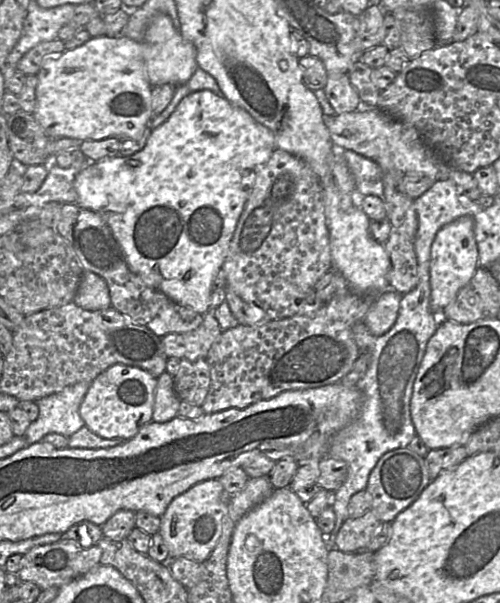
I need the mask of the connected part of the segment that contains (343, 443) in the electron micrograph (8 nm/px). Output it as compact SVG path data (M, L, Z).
M429 268L429 277L428 277L427 296L426 296L426 294L423 294L423 289L421 289L420 283L421 283L421 279L419 280L417 287L415 287L412 291L410 291L409 293L402 296L397 320L394 323L394 325L385 334L383 334L379 337L372 335L369 332L369 330L367 329L367 327L365 326L364 322L355 323L352 327L352 332L353 332L355 342L356 342L357 346L359 347L361 353L368 352L370 354L370 363L369 363L369 366L368 366L365 374L362 376L362 378L355 385L362 393L362 405L361 405L360 413L354 421L352 421L346 427L344 427L343 429L338 431L332 437L330 444L329 444L329 448L328 448L328 454L327 454L328 456L333 457L333 458L337 458L337 459L341 459L341 460L345 461L348 465L348 477L347 477L346 481L343 483L343 485L337 491L335 491L333 493L333 509L334 509L335 516L336 516L336 524L335 524L333 531L330 534L326 535L326 537L325 537L326 538L326 544L327 544L329 549L335 548L334 543L335 543L336 535L337 535L339 529L341 528L342 524L344 523L344 521L349 517L348 516L348 504L349 504L350 498L355 493L366 489L370 473L373 470L373 468L376 466L379 459L387 452L393 451L395 449L407 447L409 445L409 443L412 441L412 439L416 436L416 431L415 431L414 424L412 422L411 412L410 412L410 403L411 403L411 398L412 398L412 393L413 393L413 385L414 385L414 381L416 379L420 364L421 364L422 359L424 357L427 343L430 340L430 338L434 335L434 333L436 332L436 330L439 326L439 323L440 323L440 315L442 315L442 311L441 311L441 313L439 313L439 315L435 315L433 313L431 307L430 307L430 296L431 296L430 268Z

